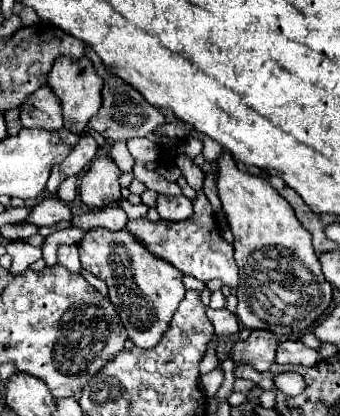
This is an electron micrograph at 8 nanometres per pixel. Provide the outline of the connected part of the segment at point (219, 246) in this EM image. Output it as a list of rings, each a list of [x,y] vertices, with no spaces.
[[[198,192],[198,198],[194,200],[194,214],[188,220],[182,222],[150,222],[144,220],[128,220],[124,230],[128,230],[150,254],[156,258],[162,258],[164,262],[170,262],[174,268],[178,268],[184,274],[190,274],[202,282],[210,278],[220,278],[226,286],[236,288],[238,286],[238,266],[234,262],[234,250],[232,244],[228,244],[218,230],[214,212],[210,208],[210,202],[202,192]]]

